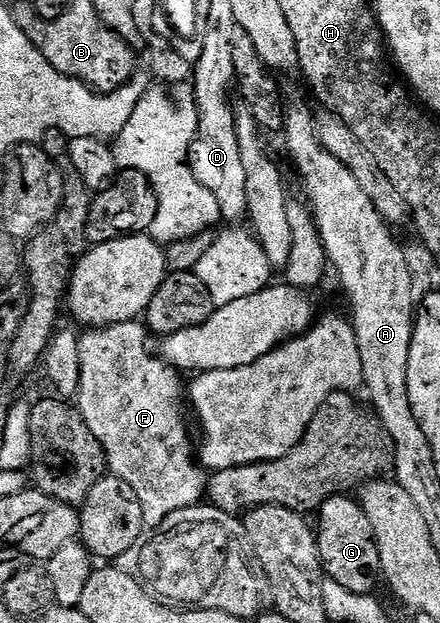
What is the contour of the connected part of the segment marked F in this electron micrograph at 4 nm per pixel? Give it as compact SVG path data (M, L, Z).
M136 320L85 331L78 339L81 383L76 405L100 441L107 471L134 490L144 525L154 530L172 512L197 505L205 495L208 478L192 458L180 406L181 373L159 355L152 355L146 338L147 327Z

